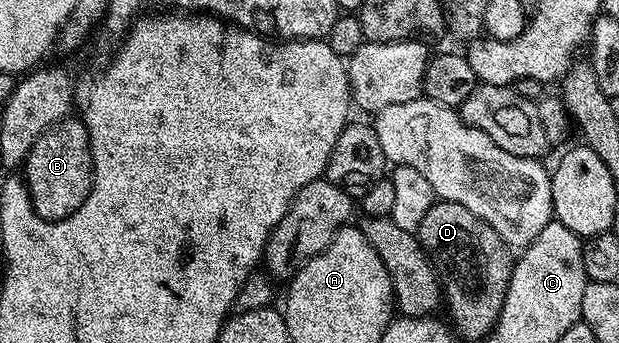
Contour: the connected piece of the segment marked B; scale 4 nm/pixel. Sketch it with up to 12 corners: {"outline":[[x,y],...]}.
{"outline":[[83,121],[53,122],[23,177],[46,221],[76,213],[92,189]]}

